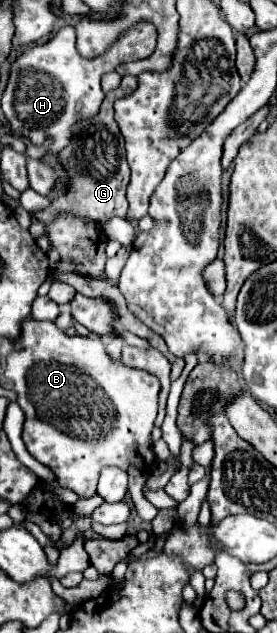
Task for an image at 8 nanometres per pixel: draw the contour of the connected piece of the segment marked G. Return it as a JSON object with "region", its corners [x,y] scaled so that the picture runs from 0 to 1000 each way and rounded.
{"region":[[[448,118],[440,131],[426,141],[383,147],[383,156],[368,163],[368,172],[347,185],[282,191],[267,201],[267,220],[260,226],[217,239],[217,258],[253,276],[253,302],[245,308],[195,314],[173,333],[152,333],[123,343],[152,352],[181,352],[195,343],[217,336],[245,336],[267,343],[310,343],[318,349],[339,349],[361,362],[375,362],[383,346],[397,343],[455,343],[462,336],[462,318],[455,318],[455,292],[469,286],[469,264],[455,258],[455,239],[448,239],[448,223],[426,207],[426,197],[412,191],[412,160],[462,153],[484,147],[491,122]]]}

